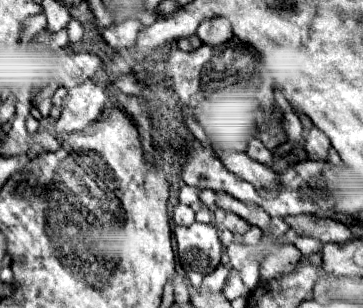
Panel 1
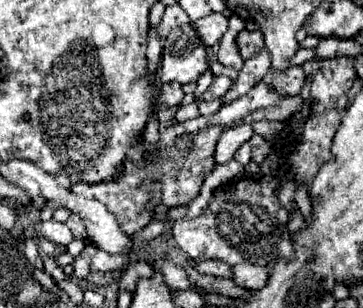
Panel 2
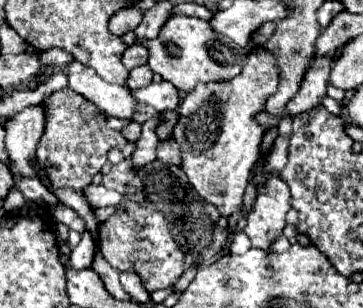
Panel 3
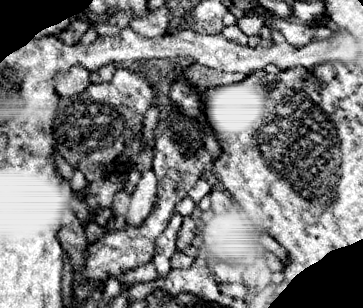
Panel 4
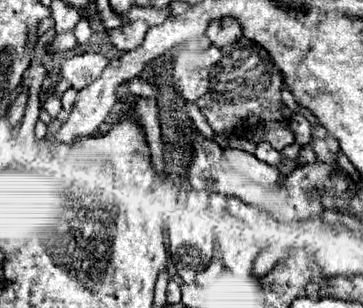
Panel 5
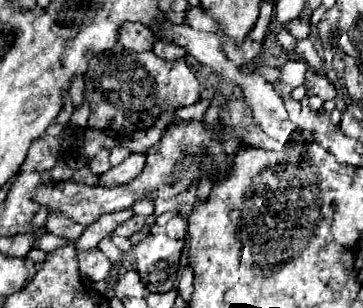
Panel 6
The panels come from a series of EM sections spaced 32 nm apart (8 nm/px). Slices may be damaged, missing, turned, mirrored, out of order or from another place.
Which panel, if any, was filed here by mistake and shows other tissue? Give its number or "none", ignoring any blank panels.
3

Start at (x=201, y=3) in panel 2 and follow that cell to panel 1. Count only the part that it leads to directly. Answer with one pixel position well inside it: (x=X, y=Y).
(x=235, y=288)

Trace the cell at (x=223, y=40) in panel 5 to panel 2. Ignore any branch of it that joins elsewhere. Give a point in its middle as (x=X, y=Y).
(x=250, y=276)

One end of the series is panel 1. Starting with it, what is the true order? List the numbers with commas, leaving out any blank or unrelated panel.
1, 5, 4, 6, 2

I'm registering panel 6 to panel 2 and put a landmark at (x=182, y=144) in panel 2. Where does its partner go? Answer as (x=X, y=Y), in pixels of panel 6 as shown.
(x=174, y=176)

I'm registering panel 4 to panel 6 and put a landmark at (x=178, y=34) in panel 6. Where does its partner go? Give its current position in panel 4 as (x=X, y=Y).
(x=97, y=52)

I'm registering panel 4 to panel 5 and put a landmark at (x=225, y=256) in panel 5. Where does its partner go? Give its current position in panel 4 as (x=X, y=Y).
(x=210, y=269)

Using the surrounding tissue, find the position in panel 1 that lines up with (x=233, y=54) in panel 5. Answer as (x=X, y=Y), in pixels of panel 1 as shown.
(x=225, y=52)

